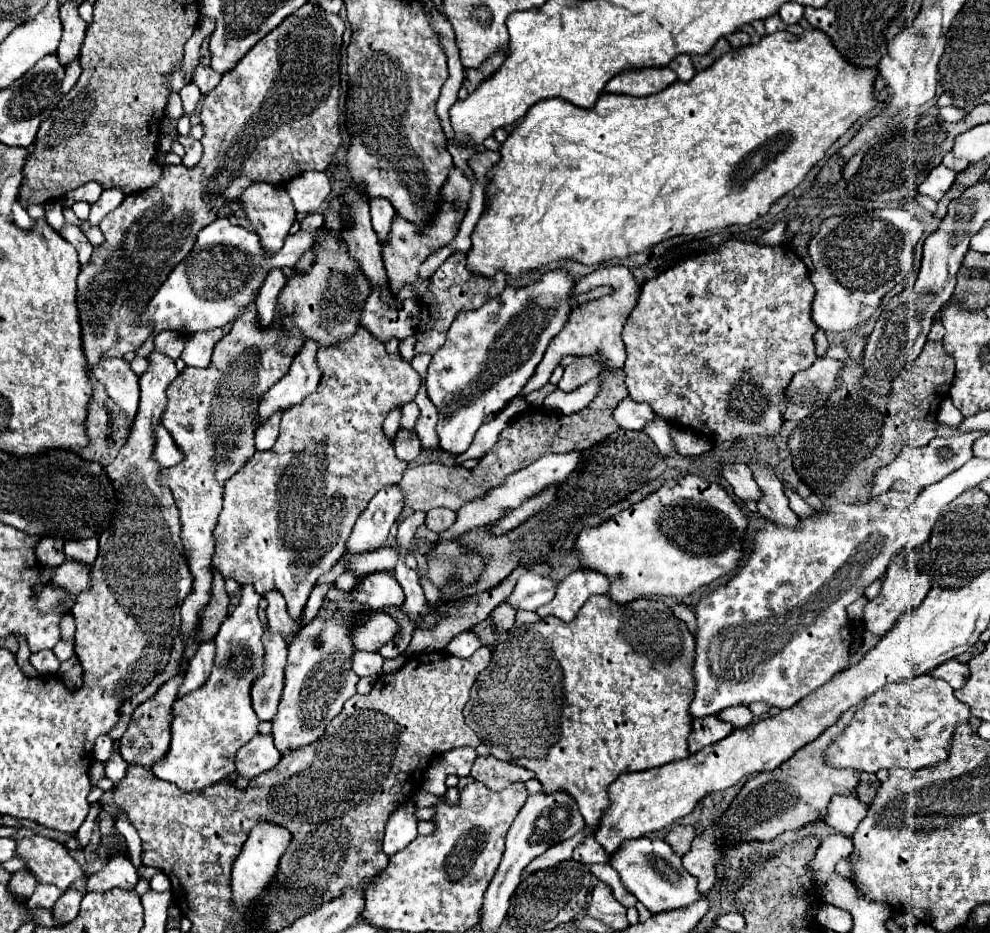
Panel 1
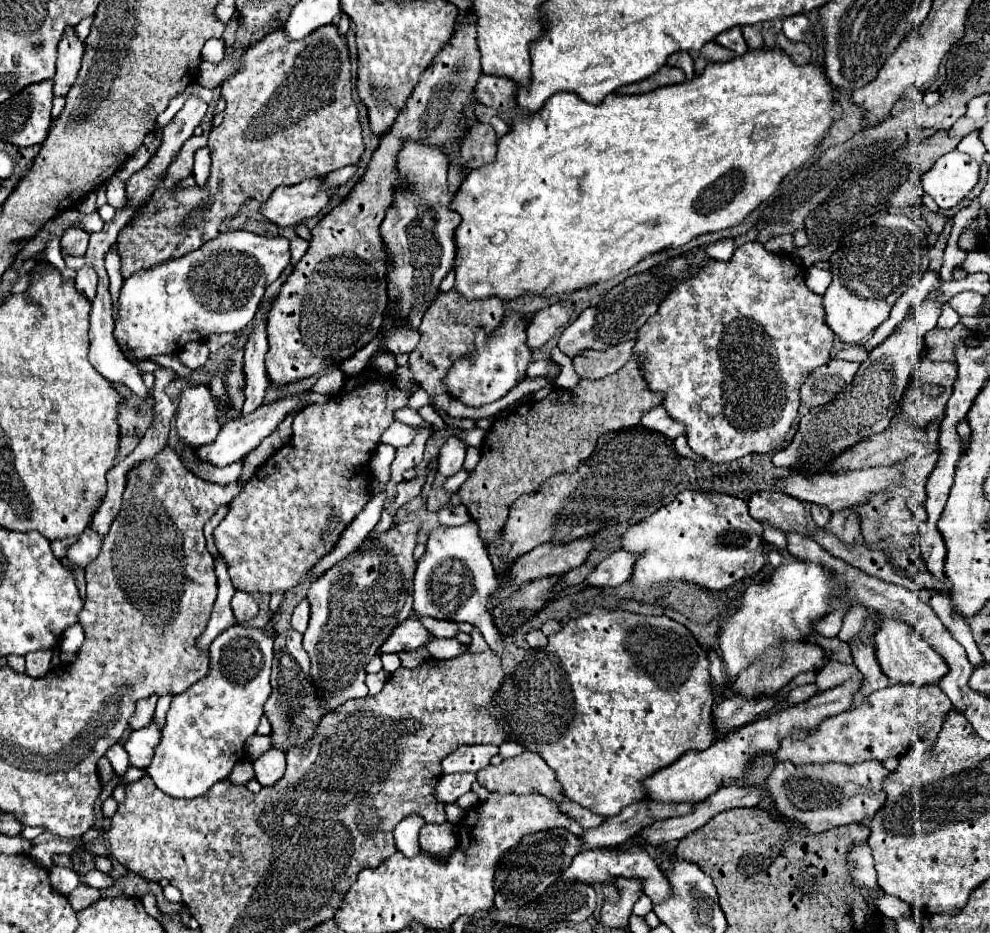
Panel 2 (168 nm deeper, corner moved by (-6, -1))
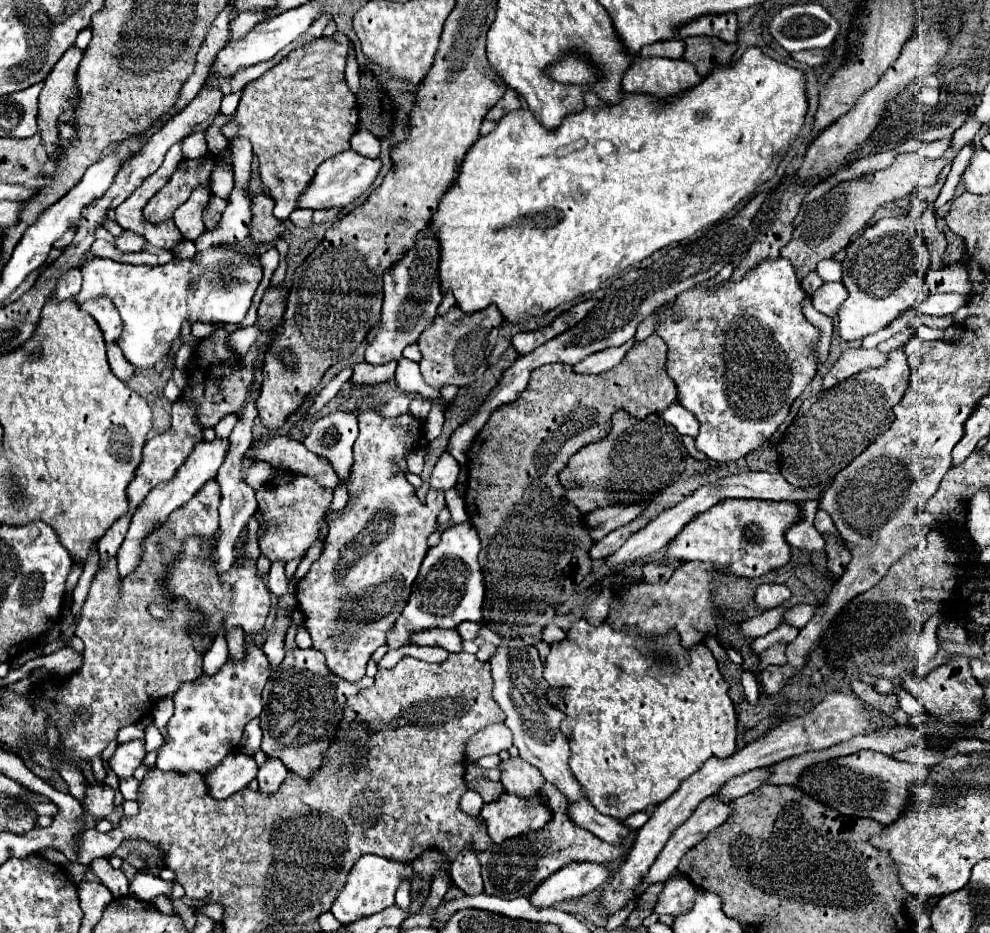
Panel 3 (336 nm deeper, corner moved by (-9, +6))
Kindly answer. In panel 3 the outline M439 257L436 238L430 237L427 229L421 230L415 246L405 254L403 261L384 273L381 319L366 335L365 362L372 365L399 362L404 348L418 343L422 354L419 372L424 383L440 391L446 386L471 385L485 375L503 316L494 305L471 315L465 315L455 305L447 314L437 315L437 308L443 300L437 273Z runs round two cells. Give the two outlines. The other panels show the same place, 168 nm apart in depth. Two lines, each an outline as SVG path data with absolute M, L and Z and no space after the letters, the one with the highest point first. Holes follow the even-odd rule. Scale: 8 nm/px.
M427 229L421 230L415 246L405 254L403 261L392 266L383 276L384 299L381 319L366 335L368 344L365 351L365 362L372 365L399 362L406 346L418 343L420 335L436 319L437 308L441 306L443 292L437 273L440 249L436 238L430 237Z
M455 305L447 314L436 315L432 325L424 330L418 341L422 354L419 372L422 373L424 383L440 391L446 386L465 387L479 381L489 368L501 324L503 316L494 305L471 315L465 315Z

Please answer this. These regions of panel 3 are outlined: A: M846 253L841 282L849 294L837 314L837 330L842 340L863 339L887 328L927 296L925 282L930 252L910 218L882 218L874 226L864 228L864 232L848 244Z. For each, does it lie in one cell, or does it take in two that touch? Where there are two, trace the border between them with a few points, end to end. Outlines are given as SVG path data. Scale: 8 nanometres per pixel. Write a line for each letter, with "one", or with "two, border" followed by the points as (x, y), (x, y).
A: one

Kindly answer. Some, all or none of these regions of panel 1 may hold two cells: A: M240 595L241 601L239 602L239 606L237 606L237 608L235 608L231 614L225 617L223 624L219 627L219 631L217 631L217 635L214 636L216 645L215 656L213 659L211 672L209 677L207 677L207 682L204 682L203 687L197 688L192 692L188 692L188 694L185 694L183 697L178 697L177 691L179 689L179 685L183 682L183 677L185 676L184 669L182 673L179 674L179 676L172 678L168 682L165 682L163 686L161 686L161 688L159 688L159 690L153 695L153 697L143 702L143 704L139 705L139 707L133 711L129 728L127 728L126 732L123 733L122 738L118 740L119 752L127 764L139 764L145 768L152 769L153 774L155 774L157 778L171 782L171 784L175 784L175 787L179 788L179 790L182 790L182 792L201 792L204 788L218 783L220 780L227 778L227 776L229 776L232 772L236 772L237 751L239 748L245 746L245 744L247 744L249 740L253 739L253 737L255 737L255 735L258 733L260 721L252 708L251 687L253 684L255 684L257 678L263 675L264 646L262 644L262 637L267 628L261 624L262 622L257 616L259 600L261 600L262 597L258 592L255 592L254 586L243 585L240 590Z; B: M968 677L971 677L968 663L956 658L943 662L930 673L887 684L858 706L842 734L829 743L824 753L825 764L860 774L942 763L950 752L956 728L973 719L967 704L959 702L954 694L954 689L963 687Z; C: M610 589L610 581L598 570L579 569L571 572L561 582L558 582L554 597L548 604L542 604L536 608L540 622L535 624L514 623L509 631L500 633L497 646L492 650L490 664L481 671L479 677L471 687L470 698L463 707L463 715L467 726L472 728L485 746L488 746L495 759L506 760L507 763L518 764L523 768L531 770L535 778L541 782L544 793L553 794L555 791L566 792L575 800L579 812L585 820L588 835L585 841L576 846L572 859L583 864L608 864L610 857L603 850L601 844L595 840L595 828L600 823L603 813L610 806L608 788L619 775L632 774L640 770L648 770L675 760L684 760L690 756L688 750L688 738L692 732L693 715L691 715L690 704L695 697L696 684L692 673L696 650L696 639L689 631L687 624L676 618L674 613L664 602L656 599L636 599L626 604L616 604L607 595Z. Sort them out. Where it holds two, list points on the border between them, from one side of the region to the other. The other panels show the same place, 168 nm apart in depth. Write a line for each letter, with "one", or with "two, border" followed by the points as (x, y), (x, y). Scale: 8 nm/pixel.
A: two, border (177, 696), (171, 707), (172, 717), (170, 719), (169, 746), (166, 753), (151, 768)
B: two, border (929, 675), (943, 679), (954, 688)
C: two, border (592, 596), (580, 606), (574, 617), (568, 622), (551, 615), (546, 615), (542, 618)

